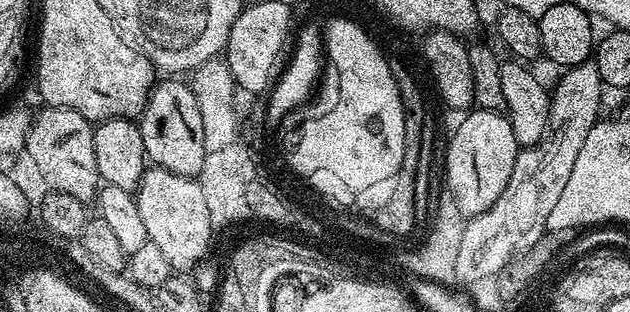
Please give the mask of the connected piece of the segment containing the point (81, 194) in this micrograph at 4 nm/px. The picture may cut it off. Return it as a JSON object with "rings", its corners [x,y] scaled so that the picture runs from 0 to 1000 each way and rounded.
{"rings":[[[68,337],[65,349],[60,369],[52,369],[38,478],[40,500],[54,506],[54,532],[78,606],[108,615],[108,628],[121,628],[121,641],[148,651],[159,606],[152,484],[146,465],[149,404],[114,346]]]}

